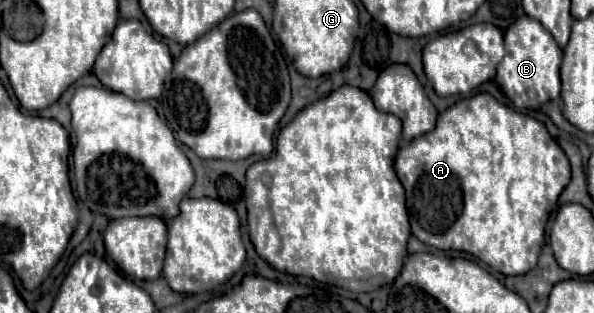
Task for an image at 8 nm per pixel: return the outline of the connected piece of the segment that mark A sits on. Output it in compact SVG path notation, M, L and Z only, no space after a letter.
M476 93L472 97L460 99L456 105L448 107L446 111L442 111L438 115L438 123L432 131L412 139L410 143L402 145L398 155L396 155L396 163L394 169L398 173L398 179L402 181L404 189L406 189L406 207L408 207L408 215L410 215L410 227L412 233L424 241L426 245L432 245L436 249L456 249L456 251L466 251L474 257L478 257L480 261L484 261L486 265L490 265L492 269L504 273L504 275L522 275L528 273L530 269L536 267L538 255L540 255L540 247L544 245L544 227L546 221L550 217L550 213L558 207L558 195L562 193L562 189L568 185L570 181L570 163L568 157L564 155L564 151L560 149L560 145L550 137L550 133L546 131L544 123L540 123L538 119L524 115L500 101L496 101L490 93Z

